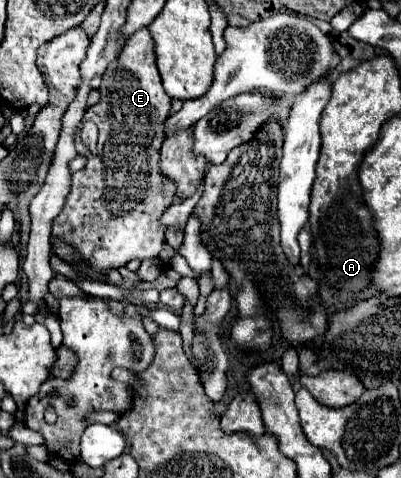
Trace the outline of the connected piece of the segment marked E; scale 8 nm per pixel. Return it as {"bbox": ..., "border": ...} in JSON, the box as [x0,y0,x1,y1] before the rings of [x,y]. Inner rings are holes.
{"bbox":[51,27,173,277],"border":[[[141,27],[129,37],[117,61],[109,65],[103,75],[103,83],[99,87],[101,101],[89,111],[85,111],[83,121],[95,121],[99,127],[99,153],[91,155],[89,149],[81,143],[79,133],[75,135],[77,151],[87,159],[85,167],[73,173],[73,185],[69,201],[65,203],[63,211],[53,221],[51,239],[65,241],[69,247],[75,249],[77,257],[85,263],[87,269],[107,277],[111,269],[125,267],[133,259],[147,259],[157,257],[163,243],[165,243],[165,229],[159,225],[161,213],[173,203],[173,185],[163,179],[159,171],[159,149],[163,143],[163,121],[169,117],[171,97],[161,87],[161,77],[155,67],[155,53],[153,53],[153,37],[149,27]]]}

